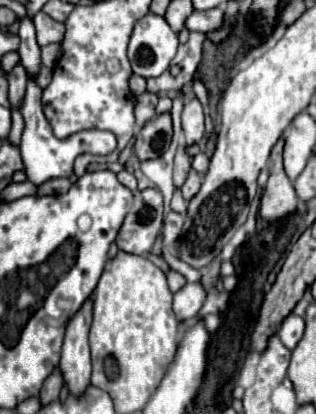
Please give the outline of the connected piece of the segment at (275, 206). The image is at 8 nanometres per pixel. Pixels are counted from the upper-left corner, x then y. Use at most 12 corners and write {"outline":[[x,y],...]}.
{"outline":[[283,138],[271,150],[259,214],[277,222],[297,210],[283,170]]}

